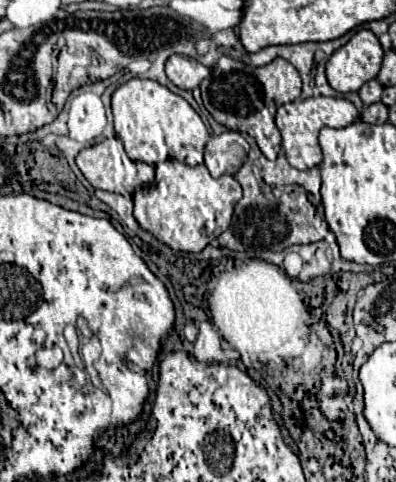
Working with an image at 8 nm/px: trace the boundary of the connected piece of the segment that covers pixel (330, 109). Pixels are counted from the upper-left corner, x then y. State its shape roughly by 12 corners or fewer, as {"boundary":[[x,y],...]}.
{"boundary":[[342,97],[296,99],[277,108],[292,167],[320,165],[322,127],[348,127],[356,107]]}

